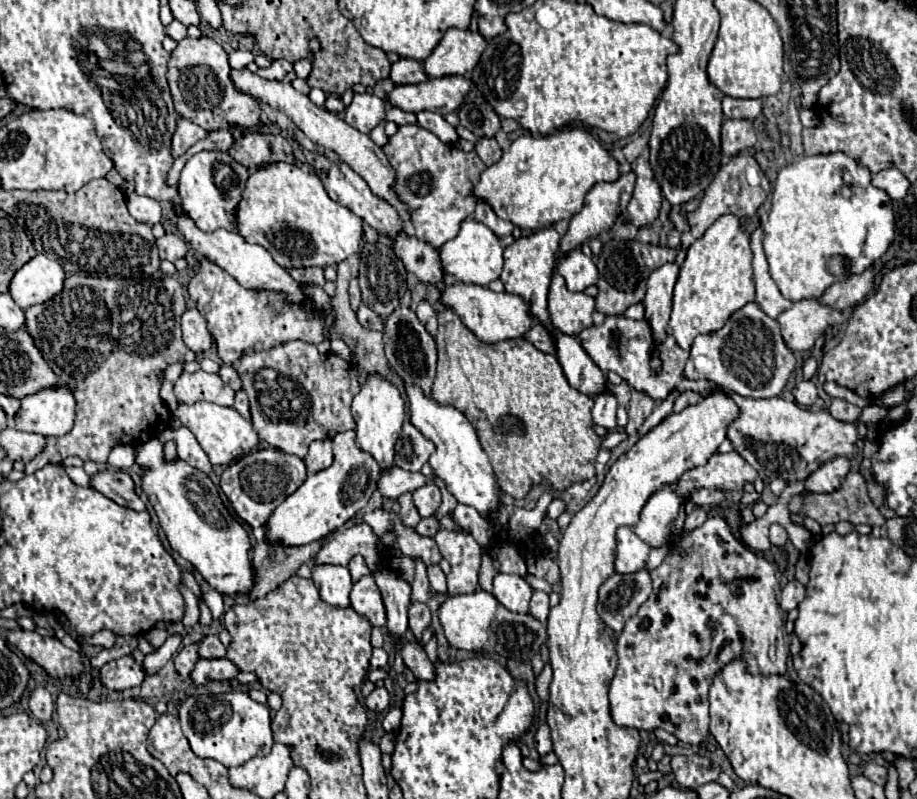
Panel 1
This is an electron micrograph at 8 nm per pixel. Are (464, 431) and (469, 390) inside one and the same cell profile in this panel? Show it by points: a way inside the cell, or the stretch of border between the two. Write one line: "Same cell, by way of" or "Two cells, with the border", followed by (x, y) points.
Two cells, with the border (431, 397), (440, 404), (451, 404), (466, 416), (470, 424), (476, 429), (480, 444), (489, 456), (495, 477)

